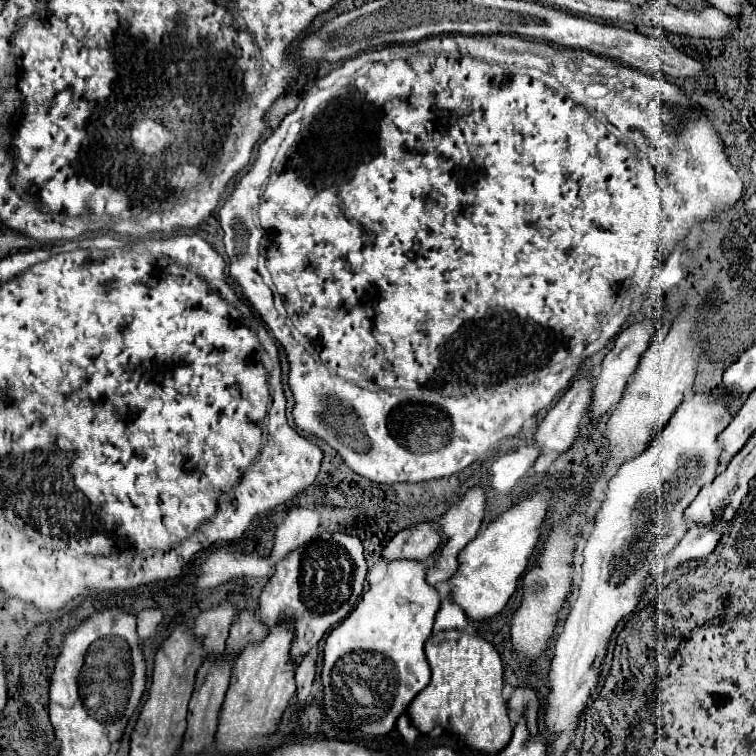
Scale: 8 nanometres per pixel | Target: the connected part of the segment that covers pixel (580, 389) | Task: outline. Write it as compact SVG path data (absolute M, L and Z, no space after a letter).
M593 377L575 379L573 387L547 411L545 419L539 423L533 441L539 447L539 455L545 451L565 453L577 437L581 417L589 407Z

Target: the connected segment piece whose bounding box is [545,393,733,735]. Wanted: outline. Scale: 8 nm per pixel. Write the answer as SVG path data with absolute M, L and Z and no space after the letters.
M693 393L683 399L683 403L677 407L665 429L661 431L661 437L657 435L647 449L631 459L625 461L617 469L617 473L607 481L605 499L595 513L595 523L589 531L589 539L585 543L583 551L583 575L579 581L579 591L575 595L575 601L571 603L571 611L565 619L563 631L559 633L555 641L555 655L549 669L549 695L547 695L547 707L545 707L545 727L553 731L555 735L569 733L577 727L579 715L583 713L587 699L591 695L591 689L597 683L597 667L601 663L601 657L605 655L609 647L609 637L613 635L615 625L629 615L647 585L647 575L653 565L659 565L669 549L677 545L677 539L687 533L689 523L683 519L683 511L689 507L689 503L697 497L703 485L711 483L719 473L719 455L721 447L717 445L717 435L729 425L733 415L729 413L727 405L715 395L715 393Z

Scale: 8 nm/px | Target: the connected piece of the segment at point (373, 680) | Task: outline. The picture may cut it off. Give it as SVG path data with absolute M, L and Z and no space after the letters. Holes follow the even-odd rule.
M421 523L399 531L381 553L385 561L391 561L385 577L377 585L371 585L349 617L327 635L321 667L323 709L339 729L383 737L407 711L413 697L429 685L431 671L423 647L431 635L441 597L435 587L425 583L425 559L435 553L439 541L437 523ZM359 649L377 653L351 653Z

